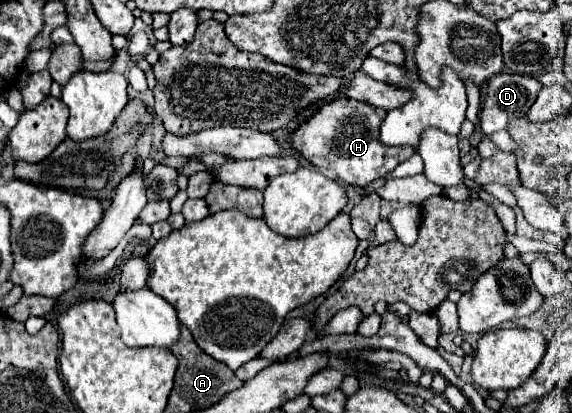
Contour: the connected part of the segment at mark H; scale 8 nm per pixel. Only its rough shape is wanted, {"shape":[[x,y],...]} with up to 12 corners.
{"shape":[[324,103],[288,137],[312,165],[366,187],[415,153],[380,145],[384,109]]}

